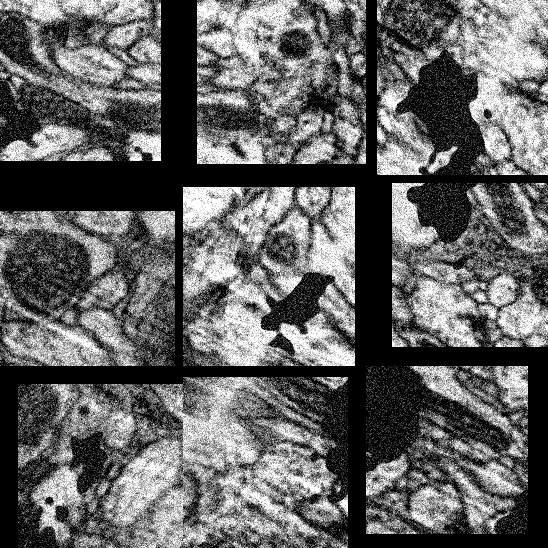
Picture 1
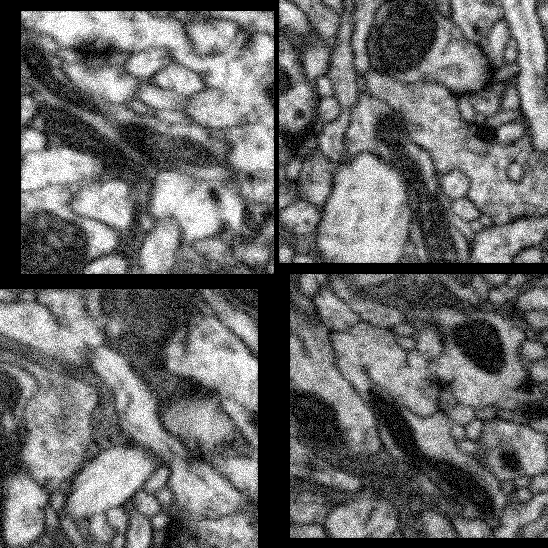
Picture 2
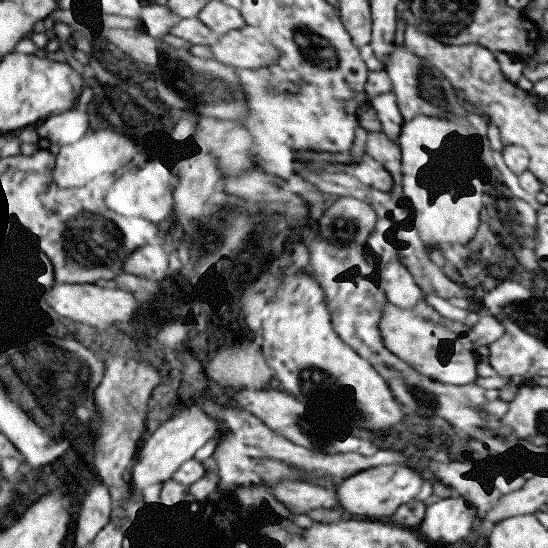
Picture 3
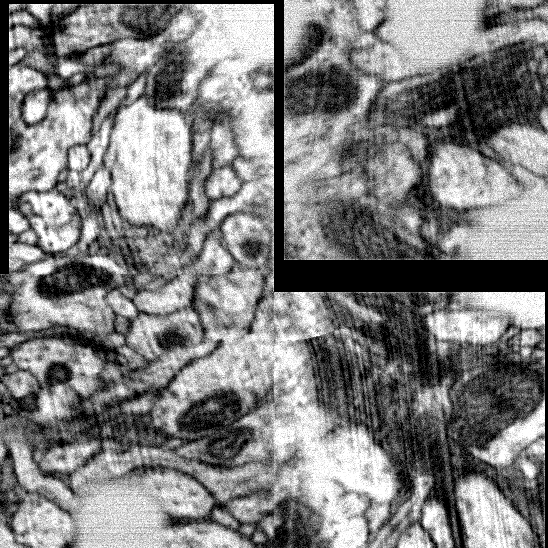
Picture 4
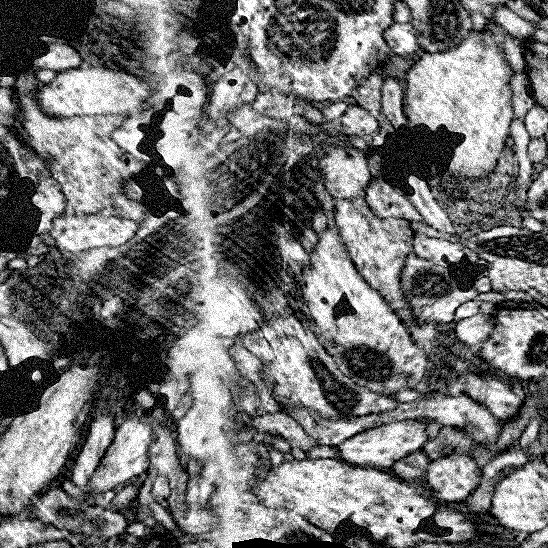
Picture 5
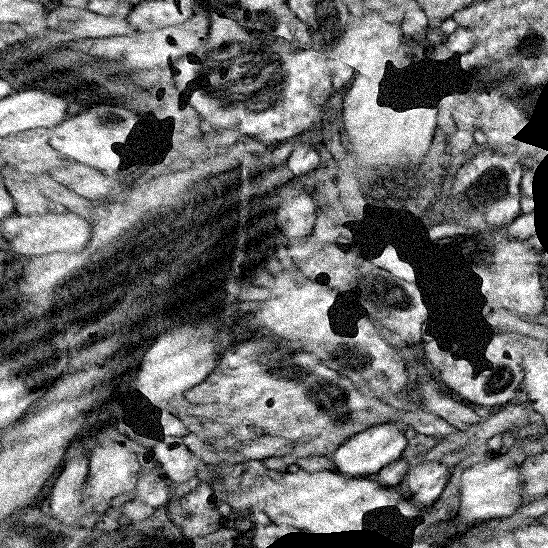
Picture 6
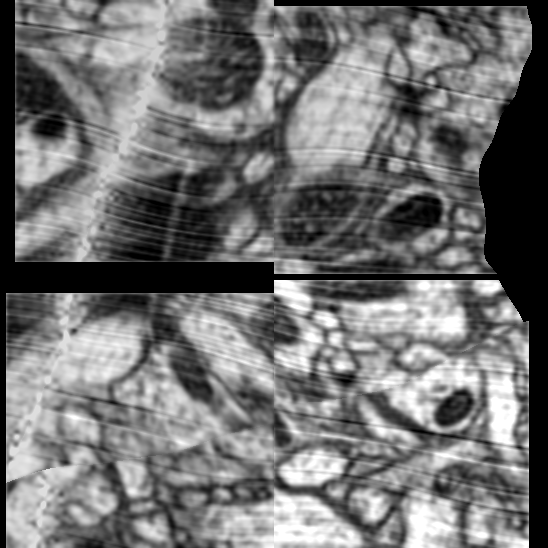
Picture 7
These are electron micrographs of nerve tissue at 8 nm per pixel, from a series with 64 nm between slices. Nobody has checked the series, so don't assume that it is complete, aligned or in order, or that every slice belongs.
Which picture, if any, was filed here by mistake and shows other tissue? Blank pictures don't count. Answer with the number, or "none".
none

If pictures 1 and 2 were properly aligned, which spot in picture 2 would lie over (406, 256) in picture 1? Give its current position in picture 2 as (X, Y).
(350, 303)

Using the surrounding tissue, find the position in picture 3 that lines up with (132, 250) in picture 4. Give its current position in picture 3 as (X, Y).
(470, 265)

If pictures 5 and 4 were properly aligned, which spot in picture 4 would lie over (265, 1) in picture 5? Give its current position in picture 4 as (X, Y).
(370, 61)

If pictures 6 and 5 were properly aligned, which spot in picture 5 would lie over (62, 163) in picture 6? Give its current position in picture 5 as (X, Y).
(119, 161)

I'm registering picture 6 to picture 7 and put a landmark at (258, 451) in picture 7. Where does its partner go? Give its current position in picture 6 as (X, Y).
(293, 428)

